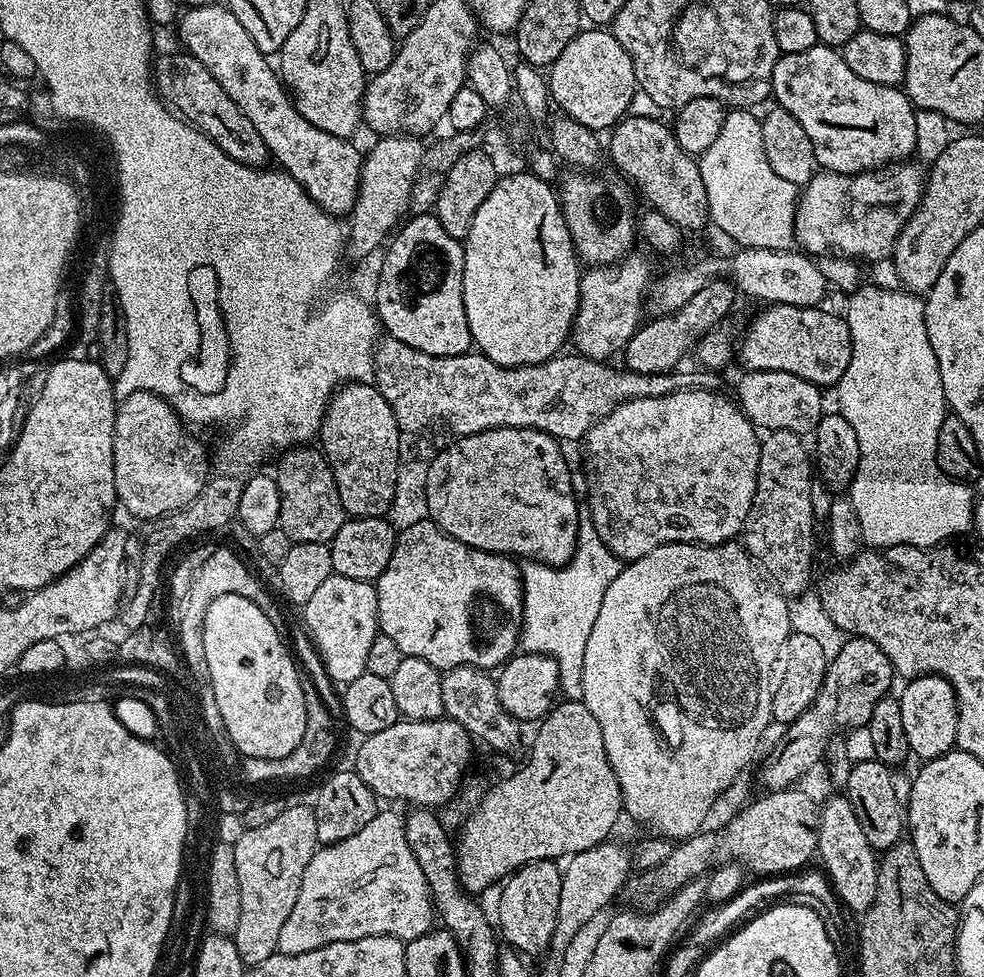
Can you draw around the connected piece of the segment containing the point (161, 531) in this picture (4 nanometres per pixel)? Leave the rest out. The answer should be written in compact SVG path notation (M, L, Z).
M216 474L195 498L186 506L182 506L177 512L171 512L169 516L161 516L159 520L151 521L148 537L144 540L144 561L140 564L140 585L136 588L136 600L123 605L119 613L119 623L125 624L125 629L131 630L142 627L148 617L148 607L152 604L152 595L156 592L156 583L160 580L160 567L164 559L172 552L175 544L188 540L191 536L200 536L203 532L216 532L224 528L228 523L233 523L238 514L238 502L242 498L242 486L244 480L236 474Z

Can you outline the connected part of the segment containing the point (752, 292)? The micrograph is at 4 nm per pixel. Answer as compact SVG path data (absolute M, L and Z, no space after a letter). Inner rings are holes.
M740 248L732 256L732 261L727 261L727 271L732 271L730 277L737 293L741 297L749 296L752 300L764 300L765 305L789 304L790 306L802 306L803 308L815 308L821 303L824 291L829 291L828 279L822 274L820 264L811 255L800 250L762 250L761 248Z

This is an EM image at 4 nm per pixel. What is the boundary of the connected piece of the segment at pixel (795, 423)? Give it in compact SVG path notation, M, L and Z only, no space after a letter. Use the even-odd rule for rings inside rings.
M751 370L743 373L740 385L734 393L745 418L757 429L777 432L778 430L790 430L801 438L815 433L820 420L826 414L824 400L820 397L821 385L806 382L806 378L798 378L794 374L786 374L778 370Z

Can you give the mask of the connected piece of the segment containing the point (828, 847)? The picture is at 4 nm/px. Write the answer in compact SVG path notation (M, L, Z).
M832 794L819 809L819 828L817 830L818 860L824 863L823 871L831 881L832 890L841 905L849 912L863 914L874 902L878 882L878 852L866 842L862 826L858 826L858 814L850 806L847 795Z

